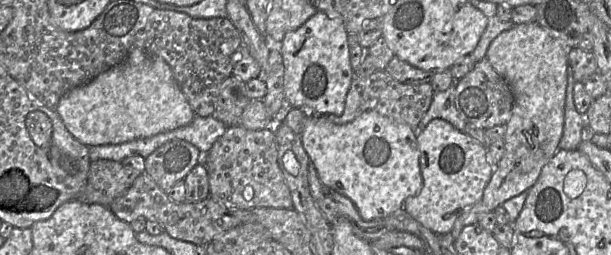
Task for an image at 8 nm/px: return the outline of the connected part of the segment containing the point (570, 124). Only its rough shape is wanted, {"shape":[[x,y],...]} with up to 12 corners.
{"shape":[[568,62],[564,127],[559,149],[577,150],[584,117],[577,112]]}

